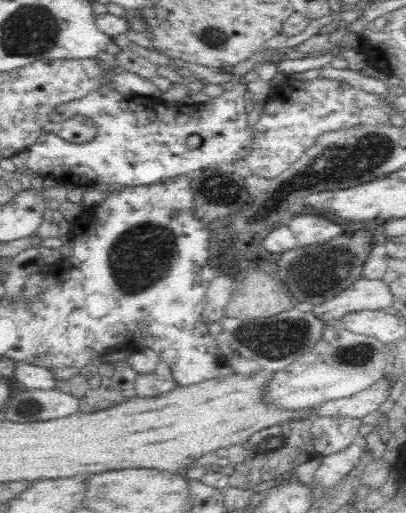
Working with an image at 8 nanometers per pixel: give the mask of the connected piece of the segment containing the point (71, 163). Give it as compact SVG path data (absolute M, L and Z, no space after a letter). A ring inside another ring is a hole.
M237 83L234 89L210 97L205 103L193 102L191 116L187 116L178 104L167 104L161 98L125 95L111 87L99 87L49 112L52 119L65 120L79 114L93 120L97 125L94 138L77 144L43 132L27 148L26 168L39 172L41 178L53 177L62 186L103 183L124 188L155 184L193 170L215 168L217 164L231 164L245 158L253 148L253 131L247 130L245 111L247 87L248 84ZM194 134L201 137L198 147L187 144L187 138Z

